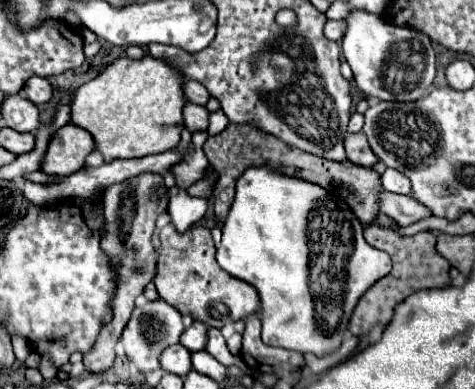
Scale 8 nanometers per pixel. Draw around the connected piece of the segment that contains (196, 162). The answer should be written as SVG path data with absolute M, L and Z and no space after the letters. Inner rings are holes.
M205 131L193 133L191 141L193 141L195 151L189 157L183 157L181 161L171 167L176 179L176 185L179 185L181 189L189 189L193 183L197 183L203 177L205 167L209 165L207 157L203 153L203 143L207 141L207 133Z

